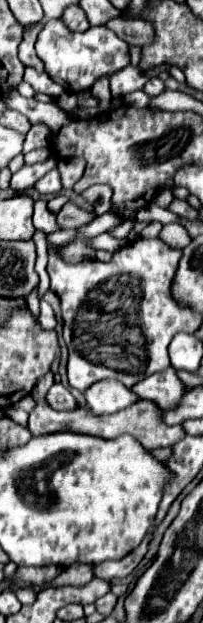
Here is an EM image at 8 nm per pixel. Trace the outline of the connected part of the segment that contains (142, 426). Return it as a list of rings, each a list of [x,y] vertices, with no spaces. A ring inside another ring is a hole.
[[[48,373],[36,383],[36,387],[32,391],[32,397],[36,399],[36,407],[28,417],[28,429],[30,429],[32,435],[46,435],[46,433],[54,433],[54,431],[74,431],[74,433],[84,433],[84,435],[102,435],[102,439],[114,439],[118,435],[128,433],[128,435],[134,435],[134,439],[138,439],[138,443],[142,443],[142,447],[146,447],[146,449],[170,447],[170,445],[174,445],[176,441],[180,441],[184,437],[182,427],[180,425],[168,427],[162,421],[160,407],[150,403],[150,401],[136,401],[128,409],[122,409],[114,415],[94,415],[90,409],[54,411],[44,401],[44,395],[52,387],[52,383],[54,383],[54,377],[52,377],[52,373]]]

